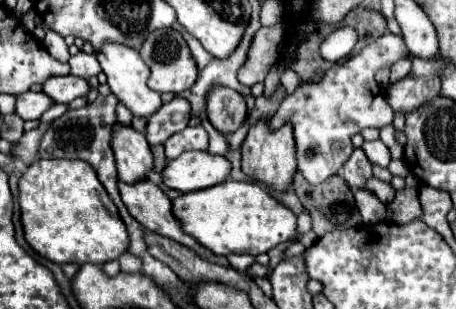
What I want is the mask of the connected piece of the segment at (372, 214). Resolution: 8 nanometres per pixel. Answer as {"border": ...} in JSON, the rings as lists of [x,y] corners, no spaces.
{"border":[[[357,189],[354,198],[363,223],[374,225],[386,219],[386,205],[370,191]]]}

